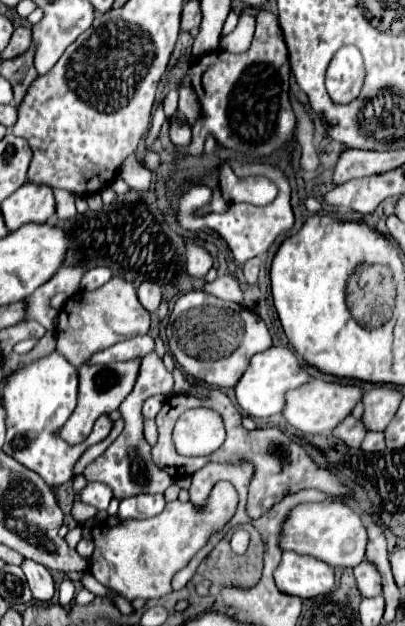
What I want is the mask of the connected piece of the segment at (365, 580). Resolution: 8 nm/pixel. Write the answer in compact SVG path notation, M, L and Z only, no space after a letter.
M363 561L355 567L355 579L363 597L381 595L381 577L375 565L371 565L371 561Z

